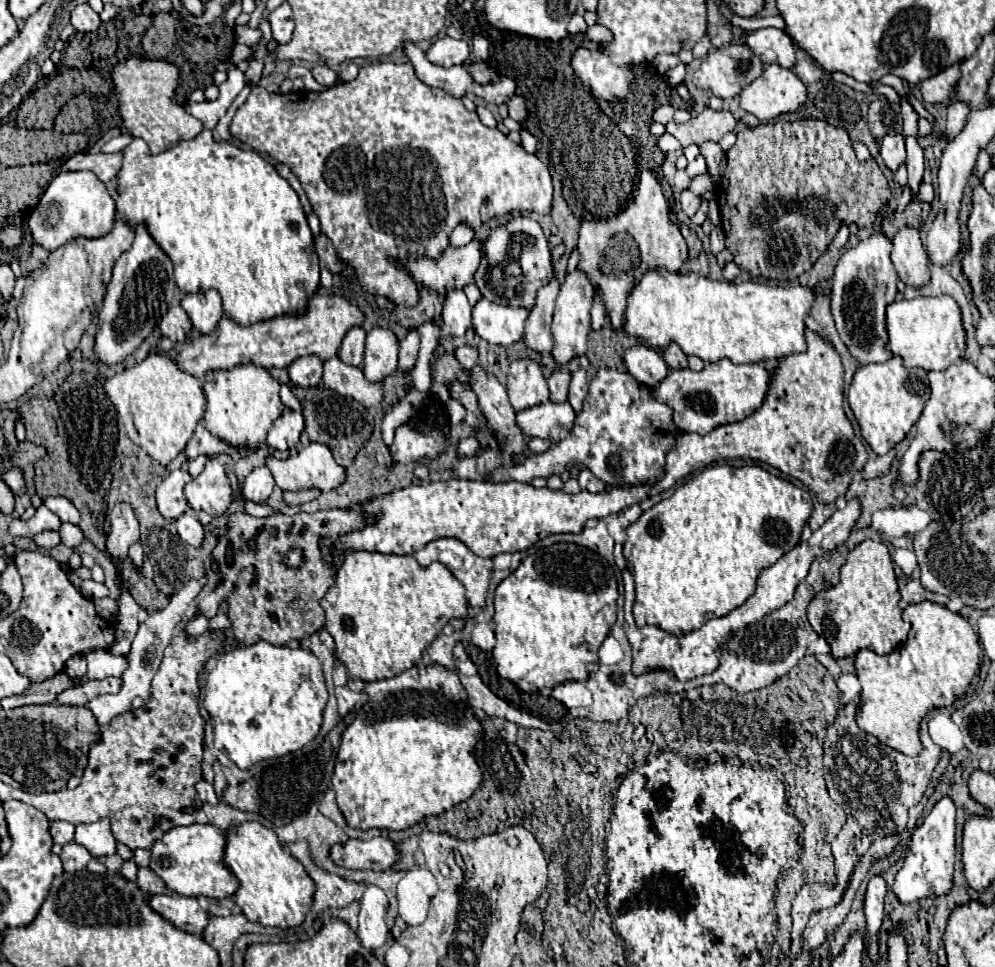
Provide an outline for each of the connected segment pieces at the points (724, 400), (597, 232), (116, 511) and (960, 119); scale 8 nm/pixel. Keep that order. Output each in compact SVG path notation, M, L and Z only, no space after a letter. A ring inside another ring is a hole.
M722 358L718 362L706 364L700 372L694 372L690 368L670 370L668 376L654 386L654 398L668 404L674 410L672 420L680 430L706 434L706 432L714 430L718 424L730 424L734 420L742 420L750 412L754 412L754 408L758 408L758 404L762 404L762 400L766 396L768 378L770 378L770 370L764 364L732 364L728 358Z
M642 170L634 200L624 212L616 214L610 220L582 224L578 248L582 252L578 268L588 274L594 288L600 288L606 302L608 318L612 322L612 328L616 330L618 324L622 324L626 292L630 292L630 288L638 284L642 272L646 272L648 268L666 268L668 272L678 272L688 260L686 240L682 238L678 226L670 220L668 202L662 186L650 170Z
M118 502L110 512L110 534L106 544L106 554L110 558L126 558L128 546L140 538L138 520L134 510L126 502Z
M954 102L948 108L948 124L946 124L946 130L944 130L944 140L948 140L950 136L956 136L964 128L968 114L970 114L968 102Z

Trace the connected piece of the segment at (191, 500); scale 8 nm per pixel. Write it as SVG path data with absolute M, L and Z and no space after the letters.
M210 458L204 472L186 484L184 494L192 510L210 516L224 516L230 504L240 500L238 490L232 488L224 466L216 458Z

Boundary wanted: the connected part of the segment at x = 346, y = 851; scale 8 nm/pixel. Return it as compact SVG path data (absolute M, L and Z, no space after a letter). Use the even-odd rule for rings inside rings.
M390 838L346 840L330 848L330 858L336 866L352 870L388 870L398 860L398 850Z

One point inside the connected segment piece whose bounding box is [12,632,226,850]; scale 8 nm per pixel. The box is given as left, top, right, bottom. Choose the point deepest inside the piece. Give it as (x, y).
(141, 772)

